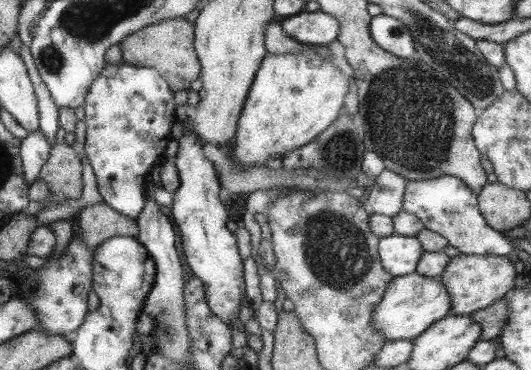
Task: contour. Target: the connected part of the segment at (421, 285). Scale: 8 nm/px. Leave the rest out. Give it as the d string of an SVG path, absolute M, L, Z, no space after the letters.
M411 272L404 276L393 277L386 284L382 300L373 309L370 316L373 327L378 333L382 333L385 340L414 340L421 336L433 323L444 318L450 313L449 293L439 276L422 276Z

